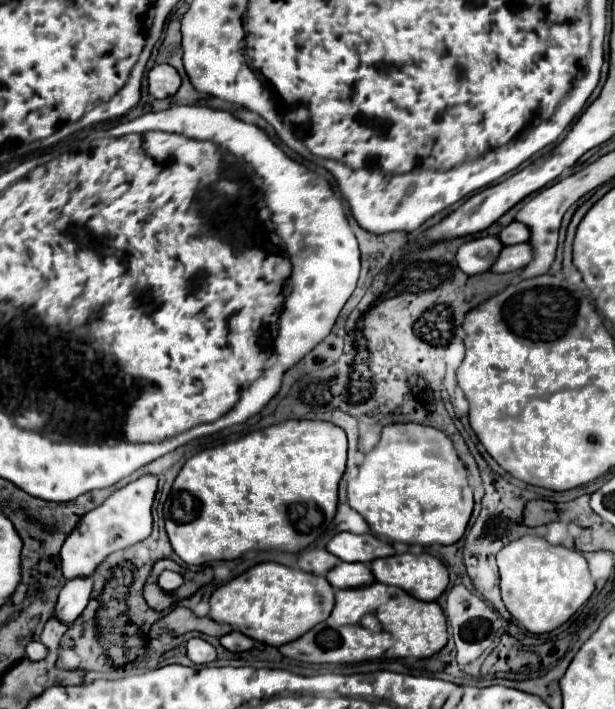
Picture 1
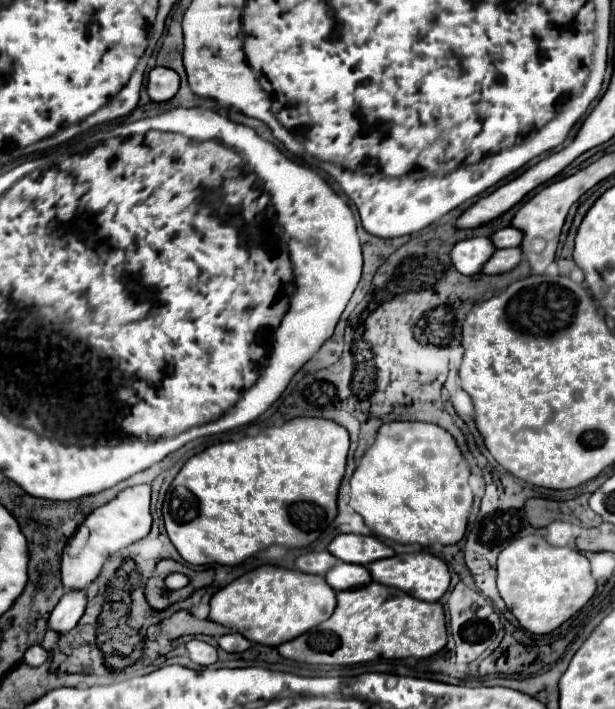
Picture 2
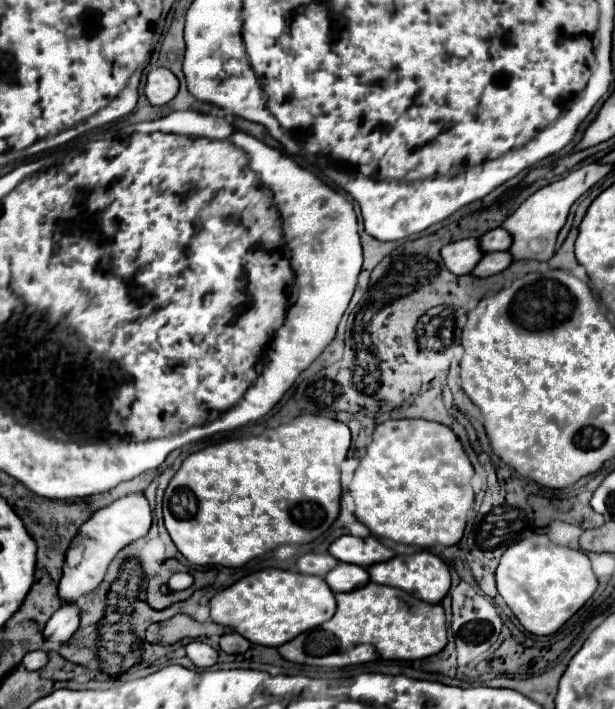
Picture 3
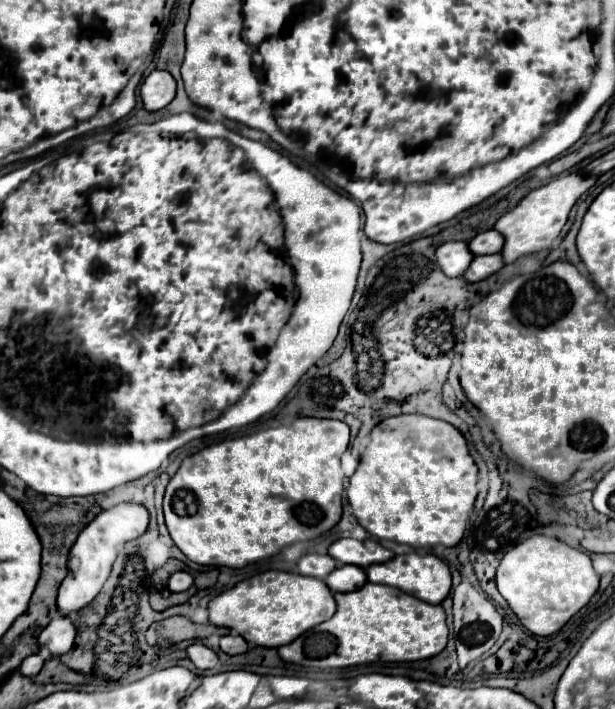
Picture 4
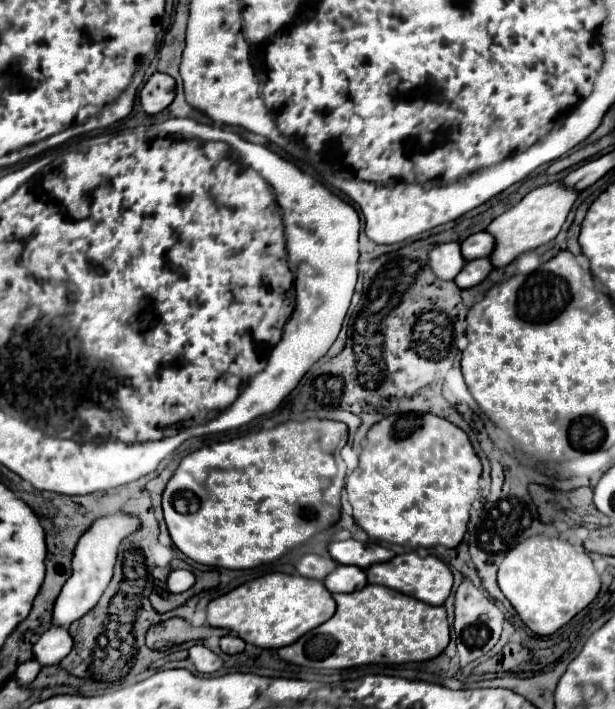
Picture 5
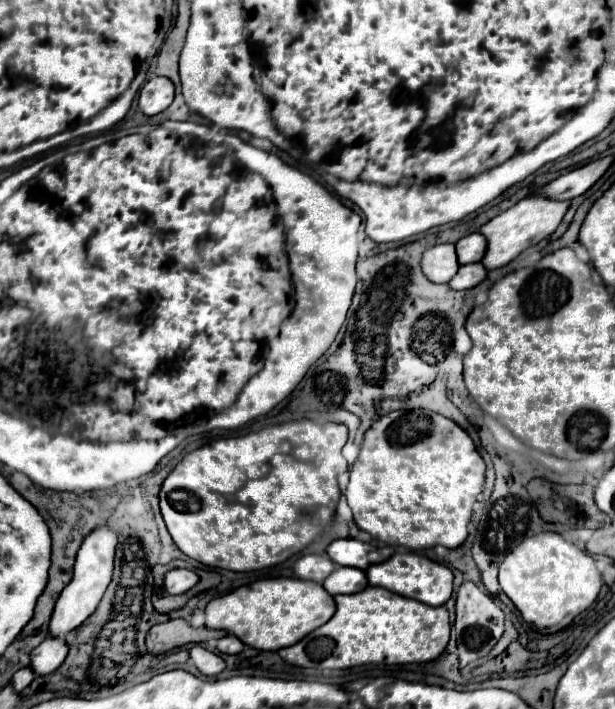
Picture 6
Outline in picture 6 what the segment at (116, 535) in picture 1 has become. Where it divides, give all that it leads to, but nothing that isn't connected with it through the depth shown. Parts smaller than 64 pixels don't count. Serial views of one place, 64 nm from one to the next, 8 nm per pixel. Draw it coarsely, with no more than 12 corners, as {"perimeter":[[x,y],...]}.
{"perimeter":[[118,536],[84,538],[74,578],[56,600],[50,636],[76,630],[112,580]]}

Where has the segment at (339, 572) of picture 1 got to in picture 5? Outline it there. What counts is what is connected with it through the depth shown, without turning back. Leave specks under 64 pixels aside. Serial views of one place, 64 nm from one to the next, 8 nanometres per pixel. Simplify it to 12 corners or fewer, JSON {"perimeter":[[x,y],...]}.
{"perimeter":[[338,566],[324,586],[356,592],[366,586],[362,568]]}

